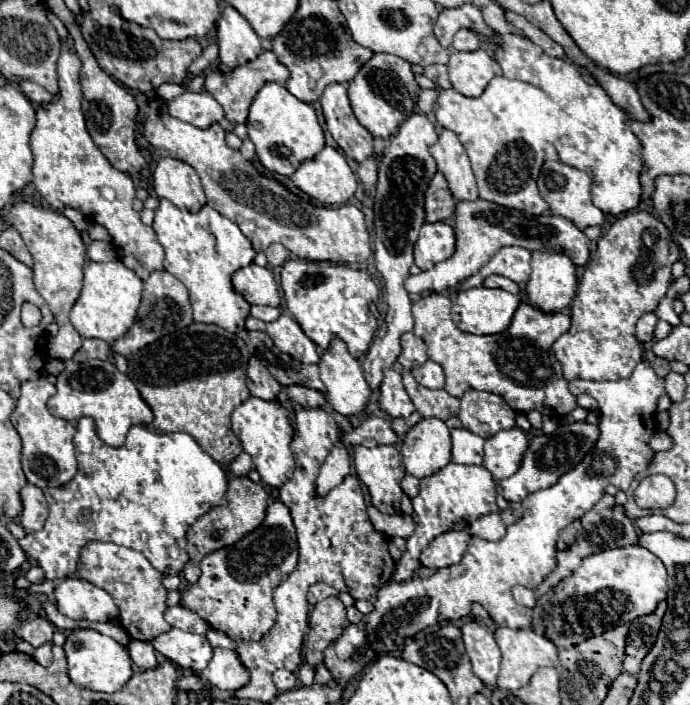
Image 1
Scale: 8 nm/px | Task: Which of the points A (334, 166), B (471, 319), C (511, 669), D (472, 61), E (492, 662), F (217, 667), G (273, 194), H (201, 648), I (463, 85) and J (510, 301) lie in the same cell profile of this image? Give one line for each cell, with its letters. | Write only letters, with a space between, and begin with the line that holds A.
A
B J
C
D I
E
F
G
H

